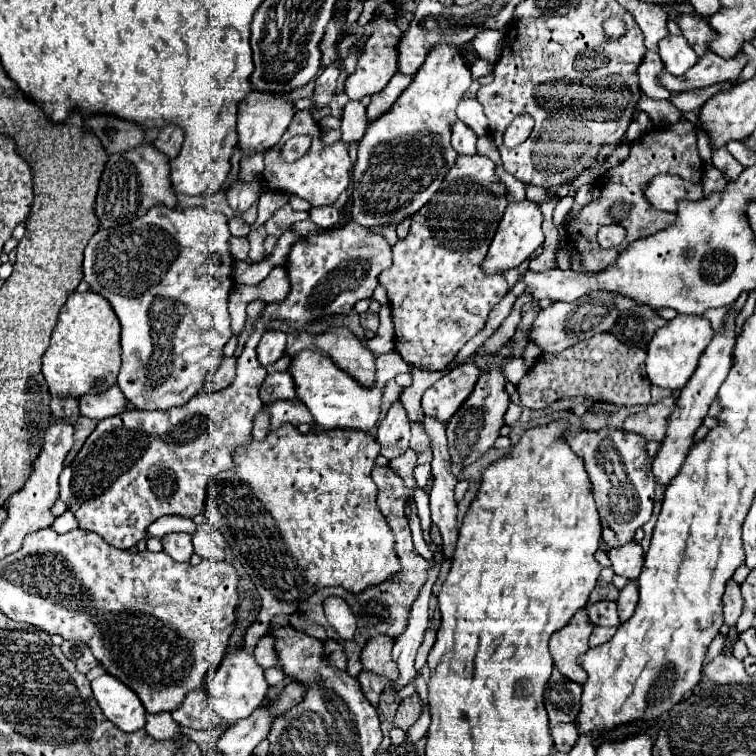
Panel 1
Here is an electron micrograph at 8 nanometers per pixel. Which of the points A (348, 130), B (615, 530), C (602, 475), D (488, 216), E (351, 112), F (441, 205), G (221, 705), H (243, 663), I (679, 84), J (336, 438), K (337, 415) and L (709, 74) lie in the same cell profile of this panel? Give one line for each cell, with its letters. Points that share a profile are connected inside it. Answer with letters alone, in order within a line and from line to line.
A E
B C
D F
G H
I L
J
K

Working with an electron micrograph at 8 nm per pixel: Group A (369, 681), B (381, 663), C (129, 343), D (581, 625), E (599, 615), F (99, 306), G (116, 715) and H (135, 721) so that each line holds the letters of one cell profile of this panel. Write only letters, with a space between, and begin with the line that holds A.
A
B
C
D
E
F
G H

